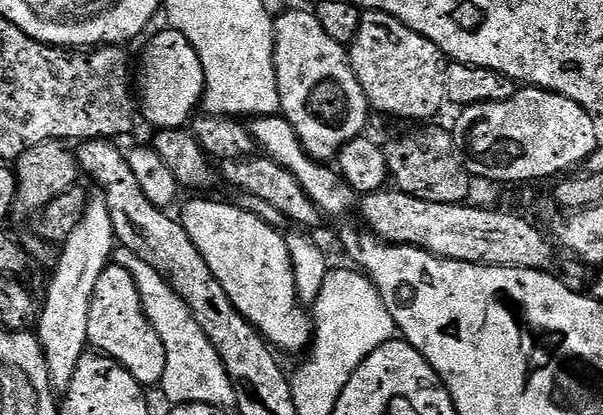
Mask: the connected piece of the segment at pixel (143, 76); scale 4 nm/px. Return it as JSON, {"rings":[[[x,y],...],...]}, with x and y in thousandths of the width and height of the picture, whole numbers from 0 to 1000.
{"rings":[[[274,70],[252,89],[239,120],[235,159],[226,173],[226,212],[234,277],[237,270],[255,308],[287,313],[307,306],[327,251],[337,243],[340,188],[330,130],[312,92],[297,72]]]}

